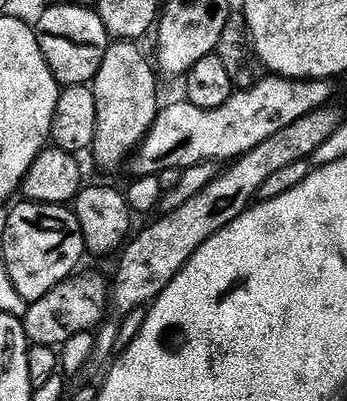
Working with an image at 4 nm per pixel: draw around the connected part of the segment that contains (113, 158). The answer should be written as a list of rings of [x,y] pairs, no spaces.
[[[129,41],[111,44],[92,82],[96,95],[96,135],[92,154],[106,169],[116,168],[129,153],[131,156],[137,150],[160,112],[159,74],[151,62],[151,66],[146,62],[145,55],[138,48],[137,44]]]

